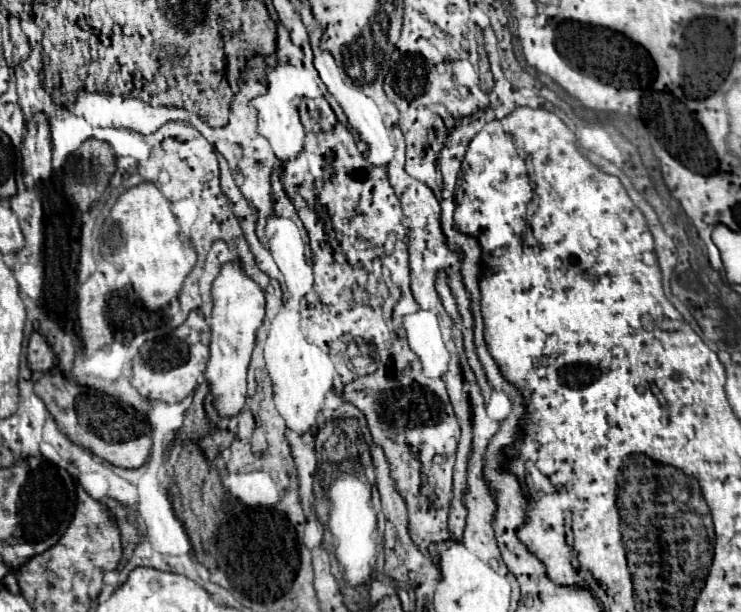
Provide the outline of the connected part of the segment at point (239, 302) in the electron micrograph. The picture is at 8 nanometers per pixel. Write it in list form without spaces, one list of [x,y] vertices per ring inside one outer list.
[[[226,263],[212,285],[212,341],[206,381],[210,383],[212,405],[220,417],[236,417],[246,403],[246,371],[256,341],[256,329],[264,319],[264,293],[236,263]]]

